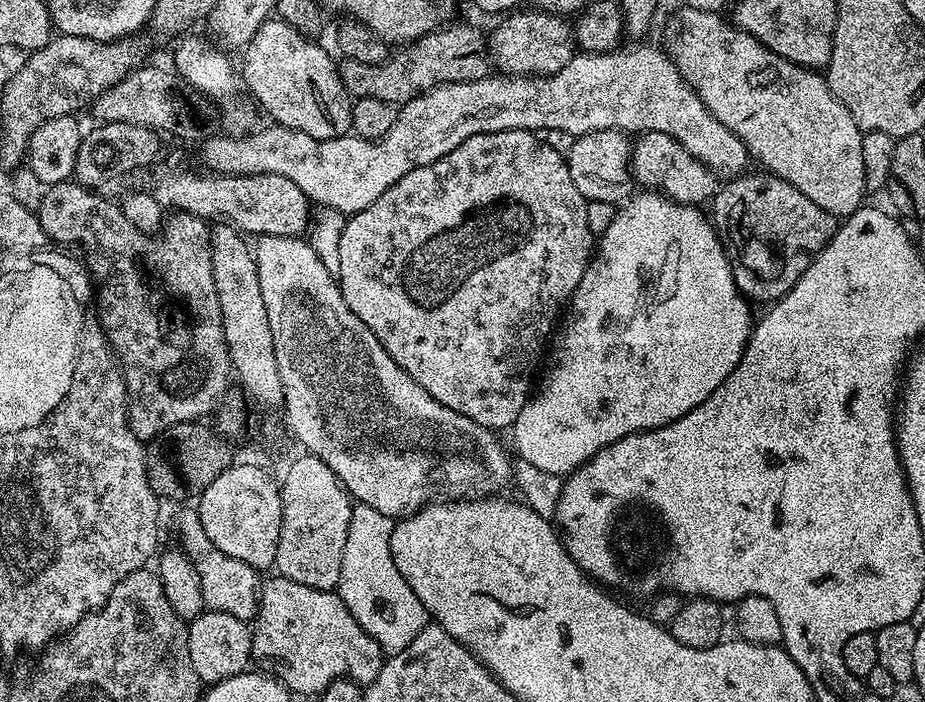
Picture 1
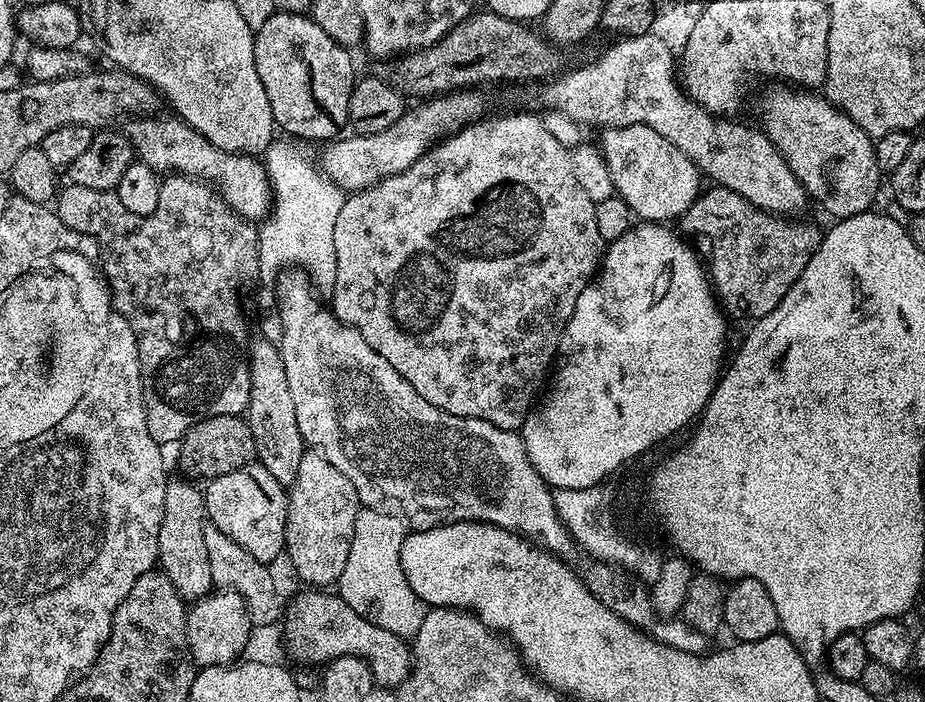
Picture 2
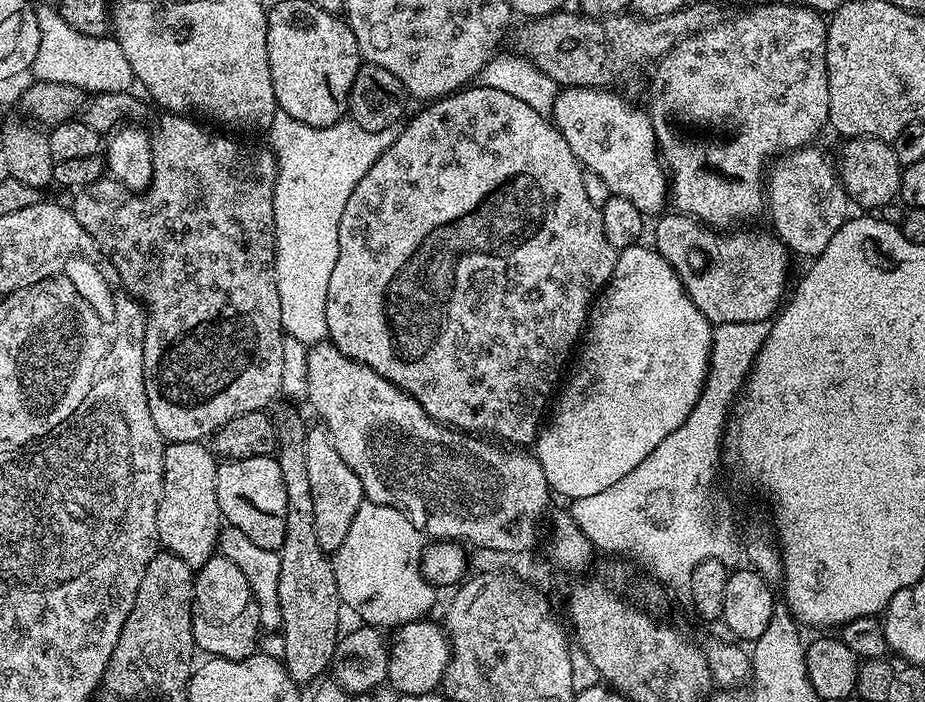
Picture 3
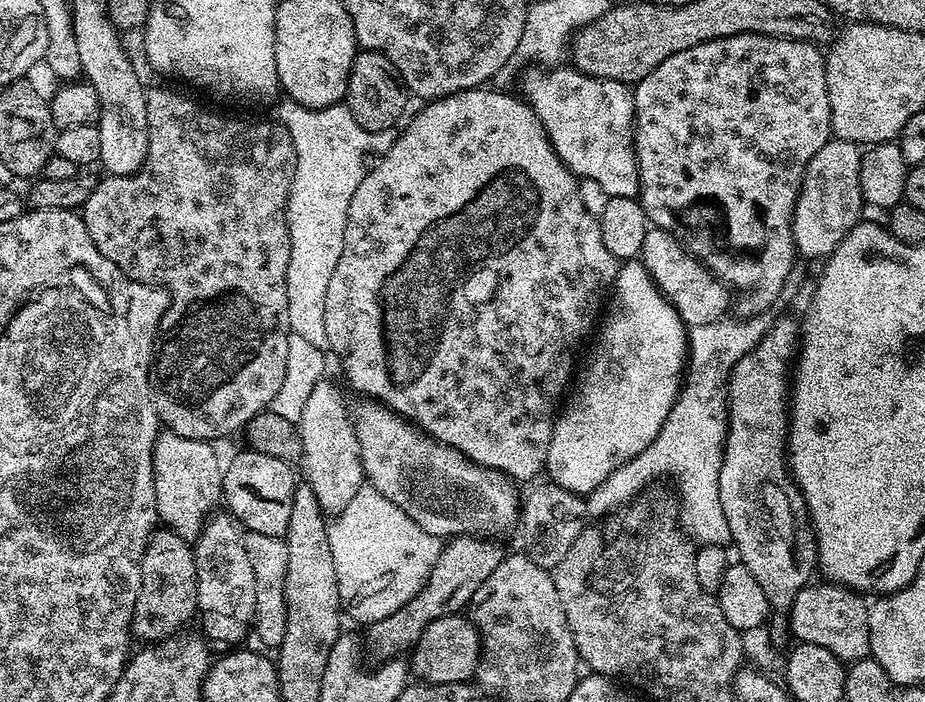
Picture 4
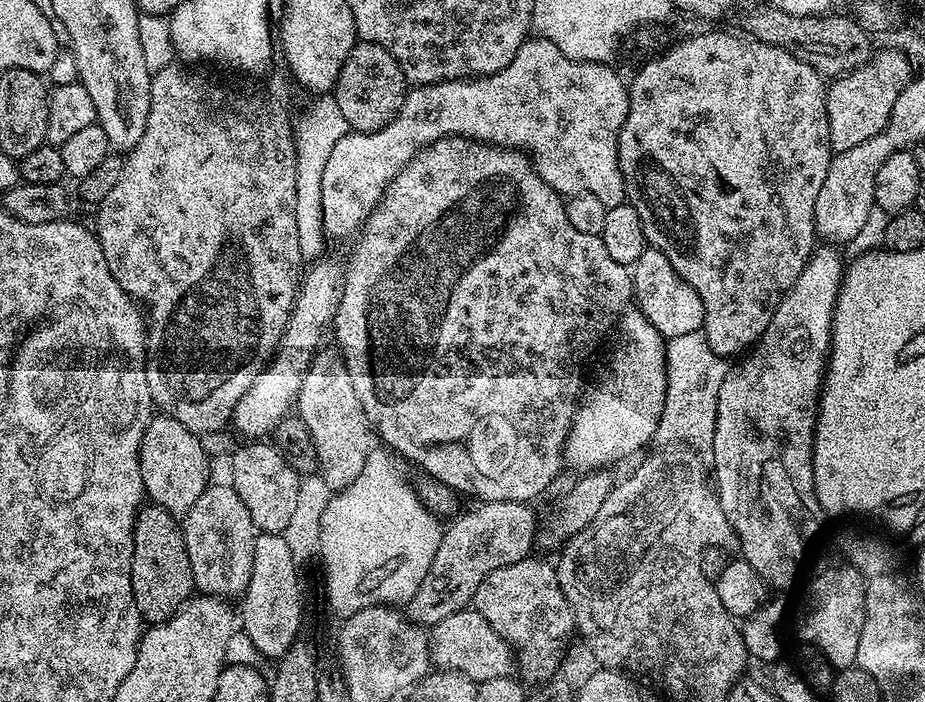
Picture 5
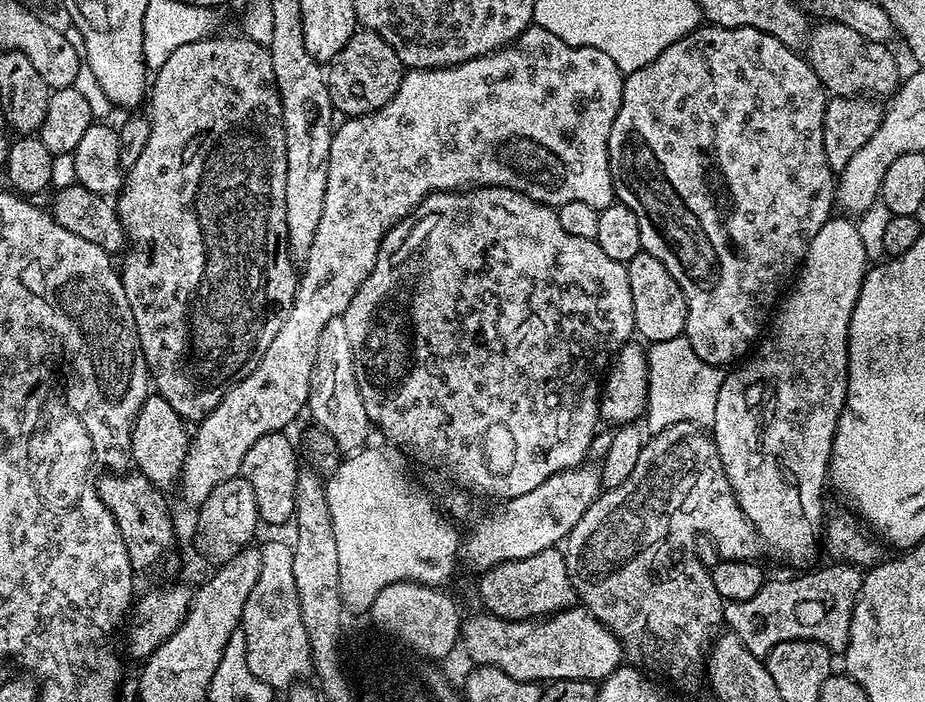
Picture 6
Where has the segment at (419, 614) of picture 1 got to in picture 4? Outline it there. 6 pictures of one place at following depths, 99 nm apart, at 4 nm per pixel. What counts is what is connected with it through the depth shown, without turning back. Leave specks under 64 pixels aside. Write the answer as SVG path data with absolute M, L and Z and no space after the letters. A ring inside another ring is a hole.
M365 482L354 494L354 499L346 505L338 515L331 517L328 524L330 538L330 554L334 556L334 574L338 580L340 606L364 626L378 622L382 618L390 618L394 610L402 610L414 594L418 594L430 578L430 570L434 570L434 562L438 562L438 554L442 547L441 537L430 534L406 514L406 510L398 510L390 498L378 494L374 486Z

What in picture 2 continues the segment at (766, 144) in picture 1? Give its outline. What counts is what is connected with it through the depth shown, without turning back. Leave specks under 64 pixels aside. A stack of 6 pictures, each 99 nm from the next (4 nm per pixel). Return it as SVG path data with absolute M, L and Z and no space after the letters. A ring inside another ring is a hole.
M778 86L760 100L760 112L764 115L763 132L770 142L783 154L790 170L798 178L805 192L816 200L836 220L845 220L854 214L862 214L873 207L880 192L882 173L876 157L873 137L866 134L851 118L835 108L823 95L812 90L797 90L792 86Z

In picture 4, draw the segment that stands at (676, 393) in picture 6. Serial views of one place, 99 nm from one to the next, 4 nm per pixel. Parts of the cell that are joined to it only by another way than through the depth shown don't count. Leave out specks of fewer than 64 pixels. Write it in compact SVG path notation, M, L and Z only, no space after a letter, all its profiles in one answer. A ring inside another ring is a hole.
M771 311L762 312L758 316L747 318L721 318L714 322L706 322L706 326L688 328L688 359L686 371L680 385L680 393L670 410L666 414L666 422L662 422L662 430L658 430L658 438L642 450L630 462L626 462L606 482L594 486L592 492L587 493L584 501L584 511L589 517L604 518L613 511L615 500L623 501L639 495L645 488L655 485L659 476L669 476L673 480L674 491L680 506L679 521L681 528L688 534L689 540L697 545L728 546L732 544L730 526L726 523L726 514L722 514L722 502L718 498L718 474L722 470L722 454L724 453L724 439L728 433L728 376L740 359L762 339L770 330L774 319Z

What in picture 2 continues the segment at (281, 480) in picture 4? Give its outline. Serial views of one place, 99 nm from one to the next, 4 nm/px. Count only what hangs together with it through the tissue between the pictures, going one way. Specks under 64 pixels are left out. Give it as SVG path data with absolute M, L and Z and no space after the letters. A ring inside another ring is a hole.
M258 462L242 466L242 470L234 470L230 474L215 476L207 481L203 489L204 510L207 519L226 538L234 538L246 554L254 554L258 562L272 566L279 556L285 555L284 535L288 521L288 492Z

